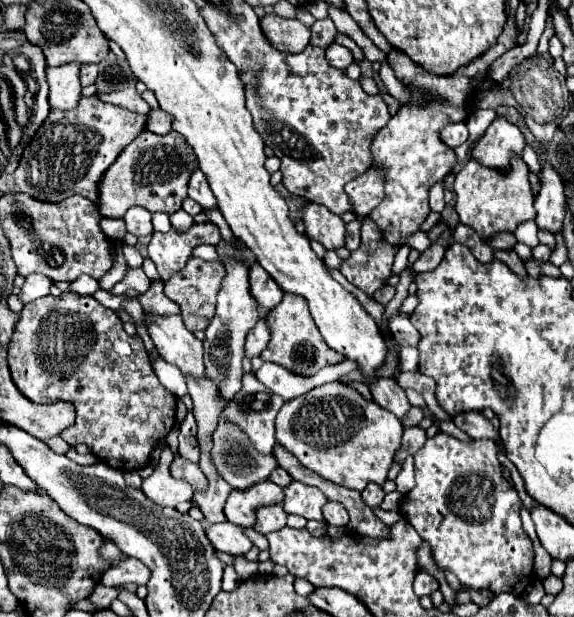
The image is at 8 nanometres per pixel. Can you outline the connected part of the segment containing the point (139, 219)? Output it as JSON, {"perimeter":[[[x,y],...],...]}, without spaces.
{"perimeter":[[[132,206],[126,214],[124,214],[124,222],[130,234],[134,236],[146,236],[152,232],[152,222],[150,222],[150,212],[138,206]]]}

